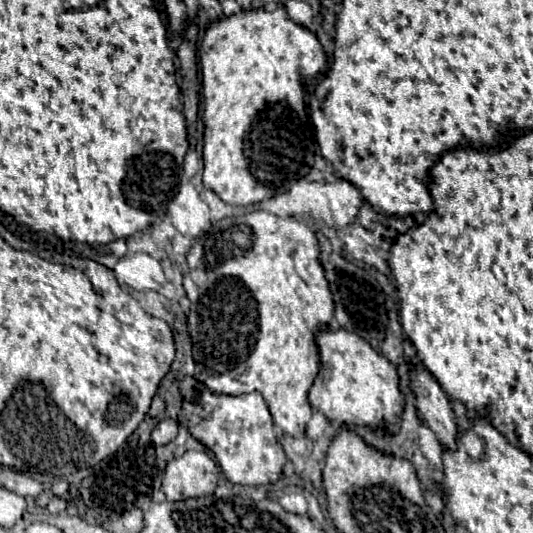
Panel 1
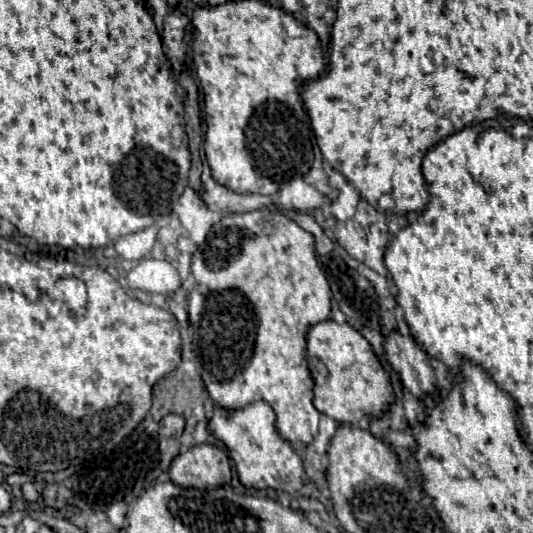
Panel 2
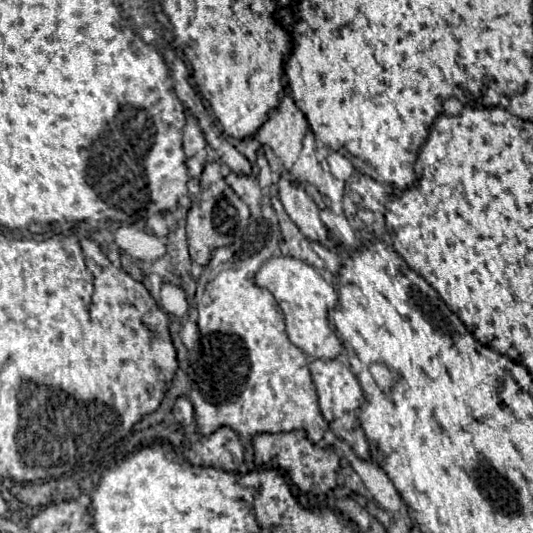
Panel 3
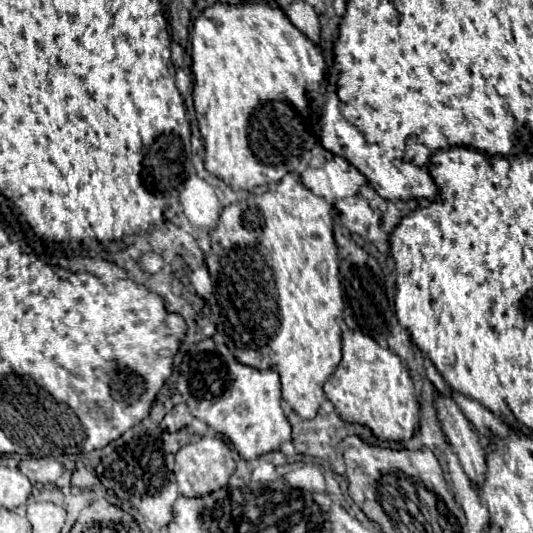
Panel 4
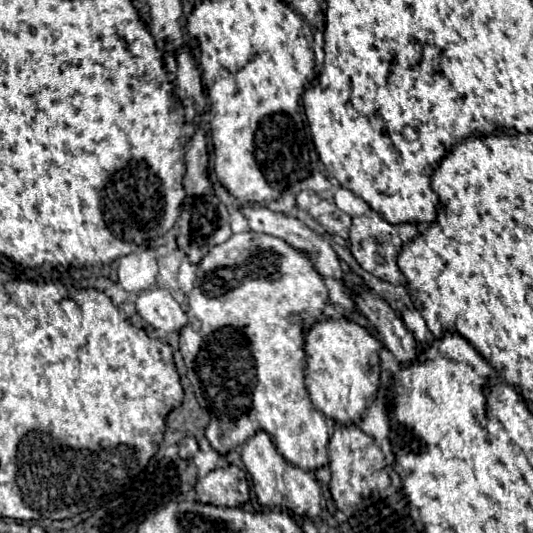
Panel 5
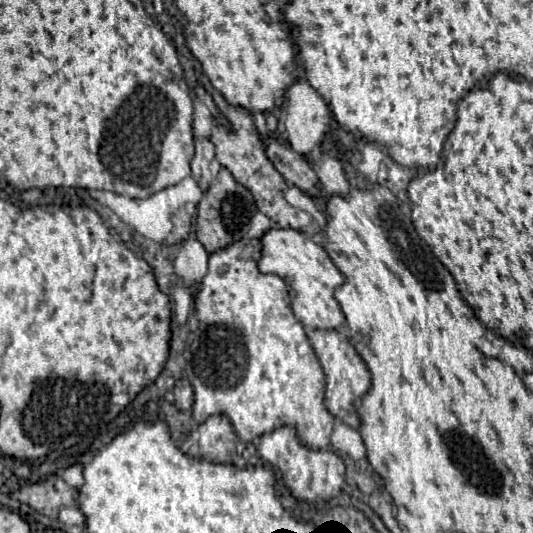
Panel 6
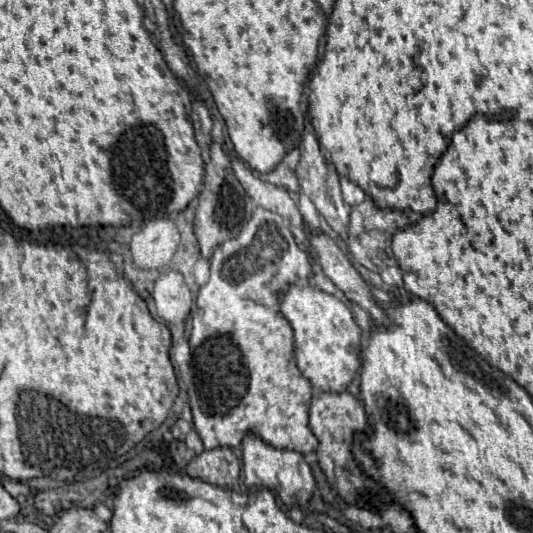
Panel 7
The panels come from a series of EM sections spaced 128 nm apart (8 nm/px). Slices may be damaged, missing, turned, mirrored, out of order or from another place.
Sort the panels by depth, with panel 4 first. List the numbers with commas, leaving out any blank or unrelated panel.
4, 1, 2, 5, 7, 3, 6

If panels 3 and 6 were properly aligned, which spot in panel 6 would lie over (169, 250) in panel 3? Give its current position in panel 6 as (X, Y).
(173, 228)

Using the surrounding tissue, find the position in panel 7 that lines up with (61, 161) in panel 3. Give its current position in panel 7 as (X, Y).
(81, 155)

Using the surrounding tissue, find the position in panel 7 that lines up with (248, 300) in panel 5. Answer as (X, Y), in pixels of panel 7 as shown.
(253, 284)

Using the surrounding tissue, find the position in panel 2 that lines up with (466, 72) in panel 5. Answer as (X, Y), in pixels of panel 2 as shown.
(480, 53)

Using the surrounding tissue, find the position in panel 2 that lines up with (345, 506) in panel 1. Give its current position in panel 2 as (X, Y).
(350, 512)

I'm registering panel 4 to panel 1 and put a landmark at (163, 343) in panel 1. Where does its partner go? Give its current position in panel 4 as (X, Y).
(182, 327)

